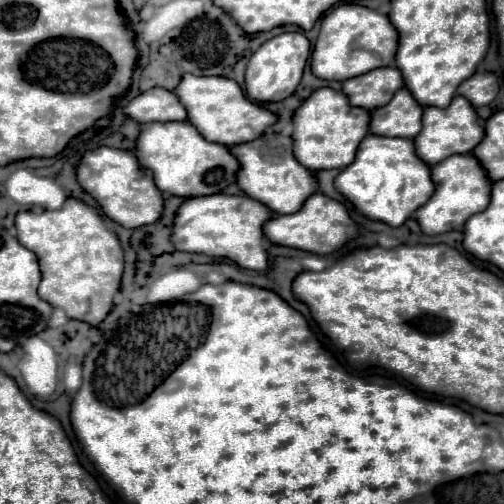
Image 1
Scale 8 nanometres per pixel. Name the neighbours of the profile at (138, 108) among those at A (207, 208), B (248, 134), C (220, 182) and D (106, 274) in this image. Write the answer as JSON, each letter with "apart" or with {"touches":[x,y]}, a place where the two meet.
{"A":"apart","B":{"touches":[182,104]},"C":{"touches":[165,120]},"D":"apart"}

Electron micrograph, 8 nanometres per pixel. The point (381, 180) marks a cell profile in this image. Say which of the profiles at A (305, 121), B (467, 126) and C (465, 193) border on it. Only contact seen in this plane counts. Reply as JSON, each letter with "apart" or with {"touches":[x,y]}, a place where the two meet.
{"A":{"touches":[355,152]},"B":{"touches":[418,155]},"C":{"touches":[431,193]}}

